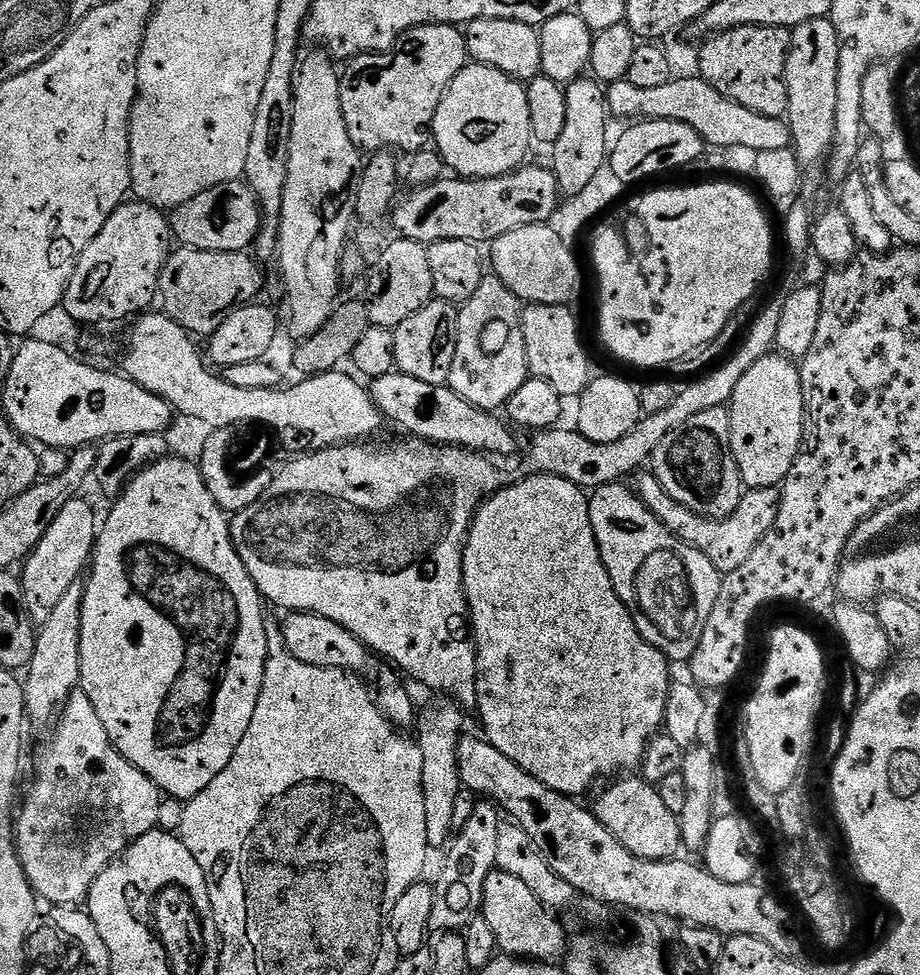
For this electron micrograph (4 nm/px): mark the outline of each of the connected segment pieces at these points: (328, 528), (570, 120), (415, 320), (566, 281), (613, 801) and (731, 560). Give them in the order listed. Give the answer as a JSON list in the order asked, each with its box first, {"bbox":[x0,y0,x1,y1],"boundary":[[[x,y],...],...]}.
[{"bbox":[231,438,510,709],"boundary":[[[408,438],[405,444],[396,444],[393,448],[371,448],[370,445],[368,442],[341,444],[292,458],[281,472],[273,475],[270,486],[258,502],[231,517],[232,541],[250,578],[256,583],[256,589],[269,605],[277,604],[288,612],[313,612],[322,618],[330,618],[330,622],[338,622],[338,626],[350,630],[354,638],[361,640],[375,655],[391,662],[401,673],[412,675],[418,683],[433,688],[436,694],[453,698],[465,709],[475,709],[476,645],[470,635],[468,596],[464,592],[464,546],[477,510],[493,492],[505,487],[510,477],[495,464],[497,461],[491,455],[474,452],[471,448],[433,446],[419,438]]]},{"bbox":[550,78,610,198],"boundary":[[[595,78],[573,80],[565,87],[566,94],[566,126],[562,129],[562,138],[551,145],[552,160],[550,167],[560,191],[571,198],[585,189],[592,181],[594,174],[602,169],[609,159],[610,138],[608,140],[608,97],[605,85]]]},{"bbox":[394,298,460,386],"boundary":[[[439,298],[432,299],[426,306],[422,306],[422,310],[410,314],[406,322],[394,329],[397,369],[410,374],[410,378],[430,382],[430,386],[447,385],[450,370],[454,366],[454,354],[458,350],[459,321],[460,308],[448,300]]]},{"bbox":[491,222,580,305],"boundary":[[[547,222],[522,226],[518,230],[510,230],[510,234],[502,234],[491,241],[491,271],[522,302],[528,304],[563,304],[571,305],[576,291],[580,288],[580,268],[576,265],[576,256],[571,252],[570,244],[554,234]]]},{"bbox":[594,774,681,860],"boundary":[[[628,774],[623,778],[616,778],[612,784],[596,800],[594,811],[596,817],[630,850],[640,858],[647,860],[670,860],[681,851],[680,843],[680,818],[677,813],[666,807],[662,802],[659,787],[648,783],[647,780],[636,774]]]},{"bbox":[634,471,780,574],"boundary":[[[637,471],[634,476],[635,480],[634,490],[651,512],[679,540],[699,548],[702,554],[706,554],[706,558],[710,558],[712,565],[722,574],[738,570],[738,566],[742,566],[742,562],[750,558],[754,546],[758,546],[758,542],[767,534],[770,526],[774,526],[774,518],[778,514],[780,505],[780,493],[776,488],[748,488],[738,502],[738,510],[734,510],[734,514],[719,518],[703,516],[690,510],[682,502],[670,498],[670,494],[664,490],[662,482],[656,477],[655,471]]]}]

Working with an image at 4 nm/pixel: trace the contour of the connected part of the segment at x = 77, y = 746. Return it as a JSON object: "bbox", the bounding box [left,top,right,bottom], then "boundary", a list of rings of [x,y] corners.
{"bbox":[14,691,162,906],"boundary":[[[73,691],[64,703],[58,719],[55,721],[56,729],[52,732],[52,737],[48,740],[48,745],[40,752],[40,757],[36,760],[36,769],[32,772],[32,785],[28,788],[28,793],[23,793],[22,803],[18,808],[18,815],[14,820],[14,847],[16,853],[20,856],[20,861],[24,867],[24,873],[29,882],[32,883],[32,891],[36,893],[41,901],[49,900],[52,906],[80,906],[85,903],[94,886],[94,882],[103,872],[112,865],[112,861],[117,859],[129,846],[138,838],[142,838],[147,832],[153,831],[160,820],[160,800],[162,793],[157,788],[156,783],[142,770],[138,770],[119,752],[110,742],[110,734],[106,734],[106,726],[102,726],[102,718],[98,718],[98,710],[94,710],[94,702],[86,698],[82,691]]]}

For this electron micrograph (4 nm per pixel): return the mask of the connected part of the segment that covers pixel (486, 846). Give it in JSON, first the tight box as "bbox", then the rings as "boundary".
{"bbox":[432,799,501,930],"boundary":[[[481,799],[470,813],[466,826],[459,828],[454,839],[447,845],[448,857],[440,868],[440,877],[434,880],[436,893],[432,911],[433,929],[462,930],[481,911],[487,875],[496,868],[501,823],[501,809],[492,800]]]}

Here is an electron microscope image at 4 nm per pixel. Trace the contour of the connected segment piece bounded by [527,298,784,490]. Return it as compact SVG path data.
M777 298L765 312L758 313L752 329L748 332L748 341L721 368L690 381L684 389L681 387L670 406L658 410L658 414L641 418L634 430L618 438L618 442L590 442L590 438L586 438L579 430L564 428L565 426L537 431L533 435L536 437L532 440L532 449L528 452L527 471L532 474L561 476L585 490L619 484L625 478L631 477L647 465L644 464L647 460L649 463L655 457L658 446L662 446L662 438L666 438L670 430L678 430L682 422L690 422L690 418L694 418L694 414L702 414L702 410L723 408L731 401L739 380L746 375L746 370L750 370L754 362L758 362L776 348L778 322L782 318L783 306L783 299Z

